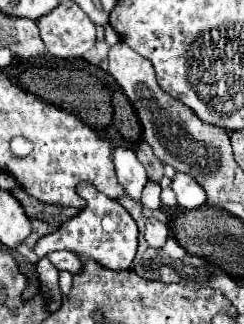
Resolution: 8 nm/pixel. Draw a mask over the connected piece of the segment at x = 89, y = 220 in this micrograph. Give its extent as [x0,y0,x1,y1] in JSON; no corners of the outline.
[34,183,138,271]

